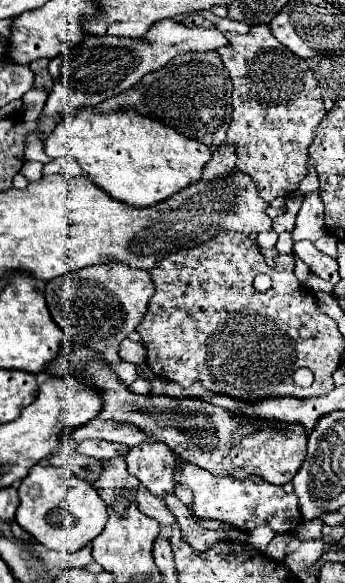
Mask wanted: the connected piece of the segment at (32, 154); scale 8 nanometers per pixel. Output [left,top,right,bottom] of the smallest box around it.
[26,133,50,163]

